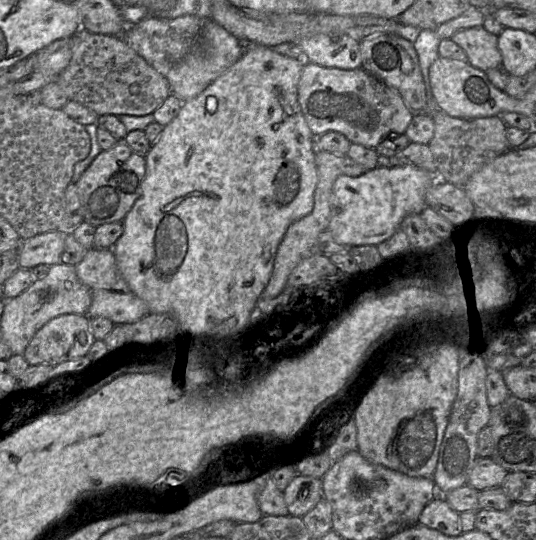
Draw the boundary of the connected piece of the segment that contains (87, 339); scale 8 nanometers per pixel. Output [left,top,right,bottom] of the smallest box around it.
[23,314,95,366]

